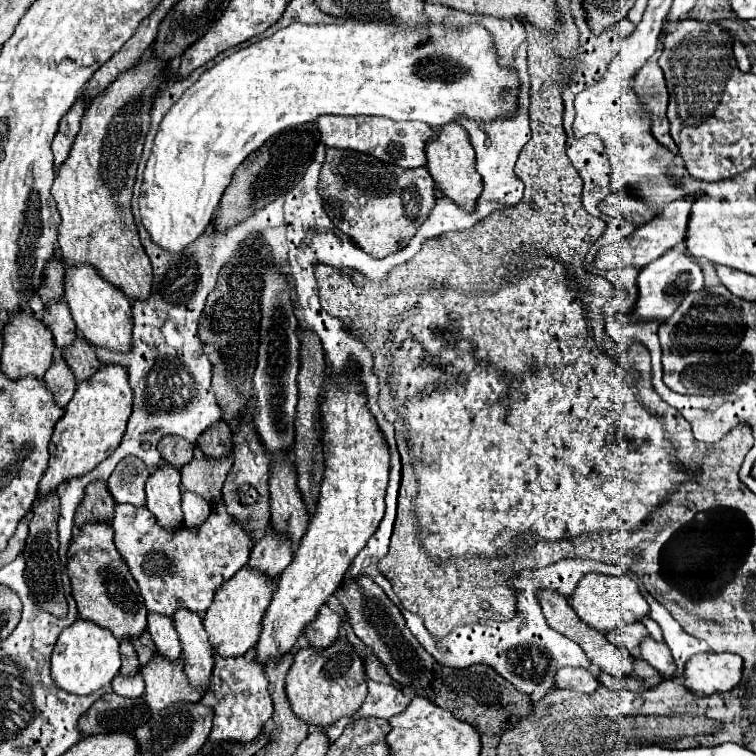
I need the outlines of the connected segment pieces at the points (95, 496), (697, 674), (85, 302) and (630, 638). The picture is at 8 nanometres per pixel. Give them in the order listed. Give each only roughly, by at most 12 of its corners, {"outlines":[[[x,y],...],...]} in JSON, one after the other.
{"outlines":[[[91,481],[75,513],[75,527],[109,521],[115,501],[105,481]],[[697,653],[683,685],[697,695],[731,691],[741,657]],[[93,265],[67,267],[65,301],[91,345],[129,351],[129,299]],[[639,621],[605,633],[619,649],[637,651],[649,635]]]}

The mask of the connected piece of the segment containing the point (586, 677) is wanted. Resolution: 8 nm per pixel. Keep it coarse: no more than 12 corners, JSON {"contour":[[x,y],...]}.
{"contour":[[561,667],[555,689],[593,693],[599,681],[587,669]]}

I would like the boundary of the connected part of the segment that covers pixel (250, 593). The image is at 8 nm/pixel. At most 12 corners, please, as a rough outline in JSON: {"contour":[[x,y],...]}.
{"contour":[[245,565],[203,617],[221,657],[255,647],[277,583]]}

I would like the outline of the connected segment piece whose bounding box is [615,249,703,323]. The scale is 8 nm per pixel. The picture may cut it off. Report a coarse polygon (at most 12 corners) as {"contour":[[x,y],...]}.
{"contour":[[669,249],[637,275],[635,307],[621,323],[665,321],[703,273]]}

